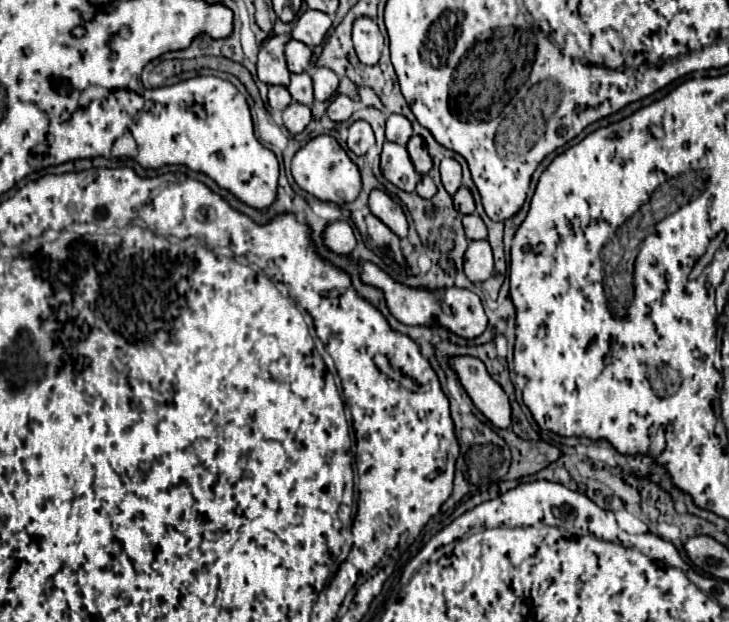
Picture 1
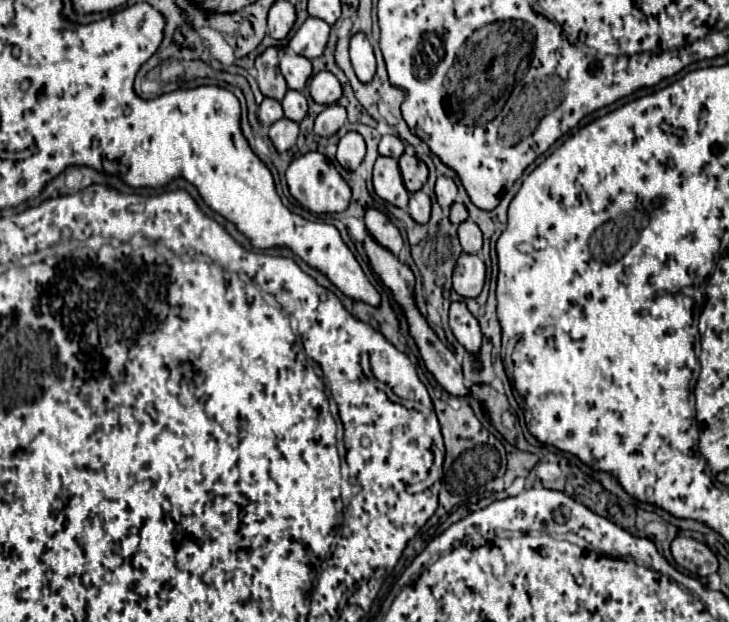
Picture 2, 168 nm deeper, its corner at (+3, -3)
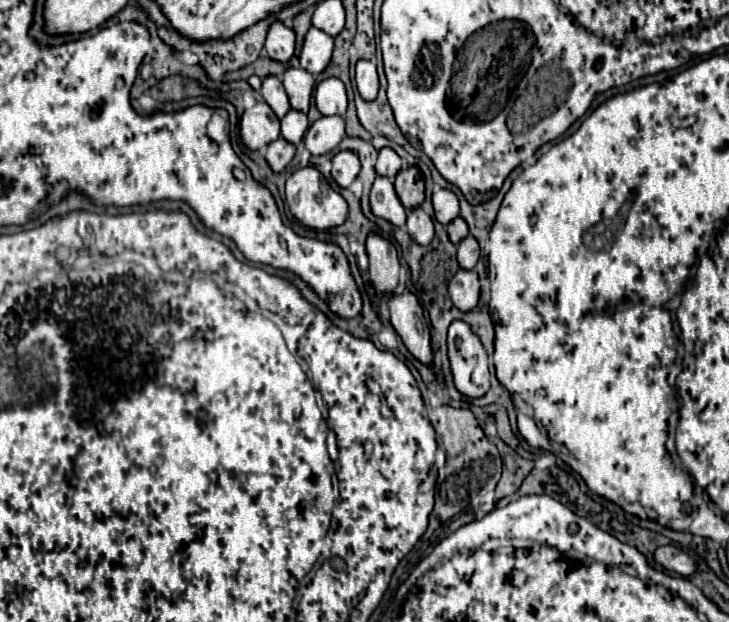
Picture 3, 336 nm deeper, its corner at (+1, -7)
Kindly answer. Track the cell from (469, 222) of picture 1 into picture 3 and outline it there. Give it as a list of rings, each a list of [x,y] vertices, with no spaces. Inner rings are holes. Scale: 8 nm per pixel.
[[[467,235],[457,243],[457,261],[463,269],[473,269],[479,259],[479,243],[473,235]]]

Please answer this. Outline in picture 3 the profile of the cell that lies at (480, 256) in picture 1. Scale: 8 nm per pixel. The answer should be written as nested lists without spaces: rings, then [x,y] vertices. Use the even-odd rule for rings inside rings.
[[[459,269],[449,281],[449,297],[461,311],[471,311],[479,301],[479,277],[477,271]]]

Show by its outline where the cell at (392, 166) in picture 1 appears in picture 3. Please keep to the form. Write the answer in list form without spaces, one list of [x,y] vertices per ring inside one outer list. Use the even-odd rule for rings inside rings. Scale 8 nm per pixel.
[[[377,177],[371,189],[371,209],[377,217],[383,217],[399,227],[405,225],[405,215],[407,209],[403,207],[403,203],[397,199],[393,181],[389,177]]]

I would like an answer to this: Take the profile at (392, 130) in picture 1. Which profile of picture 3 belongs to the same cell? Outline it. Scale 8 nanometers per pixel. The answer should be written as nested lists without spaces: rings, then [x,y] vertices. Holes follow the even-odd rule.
[[[383,147],[383,149],[379,149],[379,159],[375,165],[377,175],[385,175],[385,177],[393,179],[399,173],[401,163],[403,163],[403,159],[391,147]]]

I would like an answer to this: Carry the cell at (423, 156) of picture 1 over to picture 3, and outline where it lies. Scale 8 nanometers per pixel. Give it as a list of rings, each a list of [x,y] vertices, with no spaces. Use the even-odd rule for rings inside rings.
[[[405,167],[395,177],[395,191],[405,209],[419,207],[425,197],[425,181],[419,167]]]

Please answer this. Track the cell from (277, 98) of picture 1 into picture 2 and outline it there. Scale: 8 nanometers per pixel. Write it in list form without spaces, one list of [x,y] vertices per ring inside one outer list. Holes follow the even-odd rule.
[[[265,97],[265,99],[263,99],[263,103],[259,105],[259,113],[257,113],[257,117],[259,117],[261,125],[267,125],[267,127],[269,127],[269,125],[273,125],[275,121],[283,119],[281,103],[279,103],[279,101],[275,101],[275,99]]]

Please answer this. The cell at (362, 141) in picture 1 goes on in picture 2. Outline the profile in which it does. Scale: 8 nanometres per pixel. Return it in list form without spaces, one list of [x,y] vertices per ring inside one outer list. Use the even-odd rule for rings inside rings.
[[[347,133],[345,137],[341,137],[337,145],[337,163],[343,169],[355,171],[361,165],[363,157],[365,157],[365,143],[359,133]]]

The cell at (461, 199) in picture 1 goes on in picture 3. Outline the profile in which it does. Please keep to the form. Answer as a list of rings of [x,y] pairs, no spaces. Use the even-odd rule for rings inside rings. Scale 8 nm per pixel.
[[[461,217],[453,219],[453,221],[447,225],[447,233],[449,233],[449,239],[451,239],[453,243],[459,243],[465,235],[469,235],[469,229],[467,229],[465,219],[461,219]]]

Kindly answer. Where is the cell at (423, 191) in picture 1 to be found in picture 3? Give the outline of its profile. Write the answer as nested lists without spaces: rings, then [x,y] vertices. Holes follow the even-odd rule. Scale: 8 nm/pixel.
[[[415,207],[413,211],[407,213],[405,227],[407,227],[409,235],[413,237],[413,241],[417,241],[421,245],[431,243],[431,239],[433,239],[433,221],[421,207]]]

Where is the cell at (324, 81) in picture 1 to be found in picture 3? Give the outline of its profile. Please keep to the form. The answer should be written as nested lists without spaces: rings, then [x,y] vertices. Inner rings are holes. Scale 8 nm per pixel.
[[[337,77],[323,79],[315,89],[315,103],[321,115],[345,115],[347,111],[347,93],[345,85]]]

